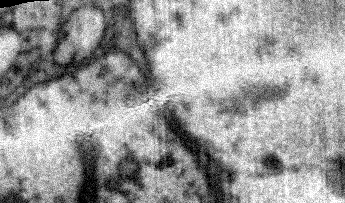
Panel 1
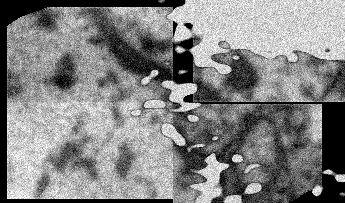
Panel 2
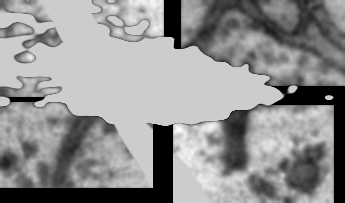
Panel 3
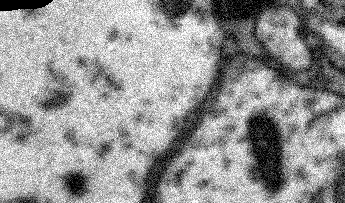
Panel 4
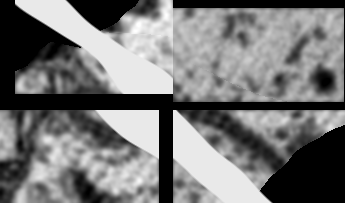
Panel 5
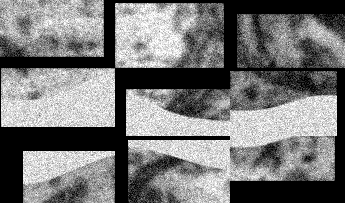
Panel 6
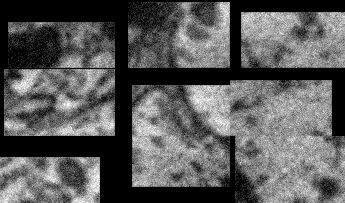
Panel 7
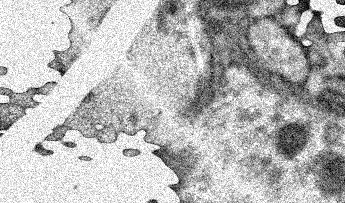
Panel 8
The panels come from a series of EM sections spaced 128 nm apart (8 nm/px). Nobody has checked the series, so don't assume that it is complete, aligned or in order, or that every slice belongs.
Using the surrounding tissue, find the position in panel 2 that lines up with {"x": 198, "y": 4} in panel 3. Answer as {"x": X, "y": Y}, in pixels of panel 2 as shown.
{"x": 183, "y": 168}

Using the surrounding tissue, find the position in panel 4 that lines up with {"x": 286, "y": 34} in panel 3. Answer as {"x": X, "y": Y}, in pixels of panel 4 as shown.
{"x": 293, "y": 71}

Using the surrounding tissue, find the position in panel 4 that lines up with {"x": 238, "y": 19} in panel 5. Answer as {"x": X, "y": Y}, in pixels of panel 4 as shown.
{"x": 105, "y": 83}

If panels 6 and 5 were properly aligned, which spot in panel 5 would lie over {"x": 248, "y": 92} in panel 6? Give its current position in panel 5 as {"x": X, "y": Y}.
{"x": 50, "y": 169}

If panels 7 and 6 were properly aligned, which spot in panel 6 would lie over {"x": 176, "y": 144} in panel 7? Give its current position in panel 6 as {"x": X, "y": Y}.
{"x": 219, "y": 184}

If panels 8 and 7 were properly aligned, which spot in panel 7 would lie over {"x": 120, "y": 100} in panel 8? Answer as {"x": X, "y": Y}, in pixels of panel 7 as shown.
{"x": 257, "y": 88}

